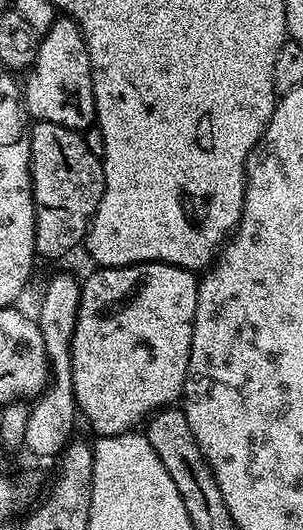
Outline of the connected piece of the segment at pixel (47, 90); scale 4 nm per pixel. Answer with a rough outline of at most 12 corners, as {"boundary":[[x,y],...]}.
{"boundary":[[75,19],[41,36],[20,95],[34,121],[95,126],[92,69]]}

